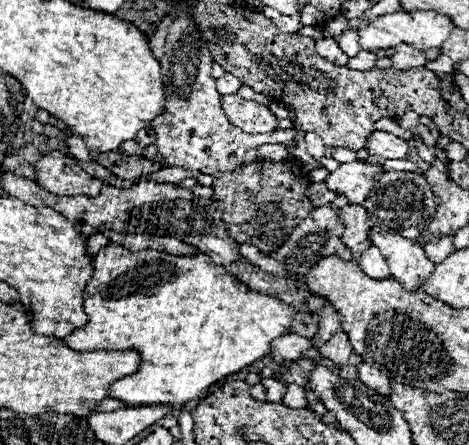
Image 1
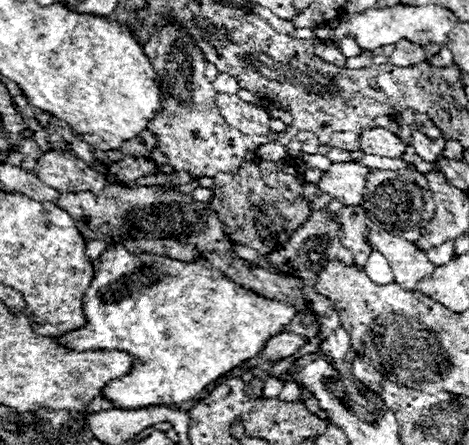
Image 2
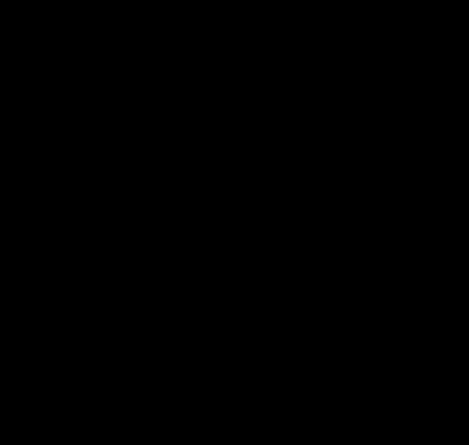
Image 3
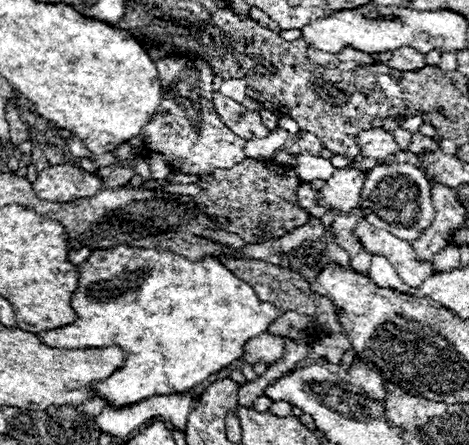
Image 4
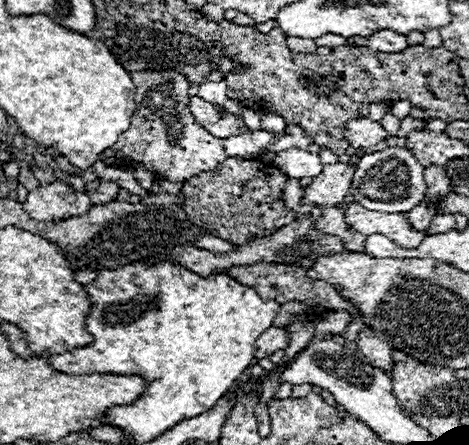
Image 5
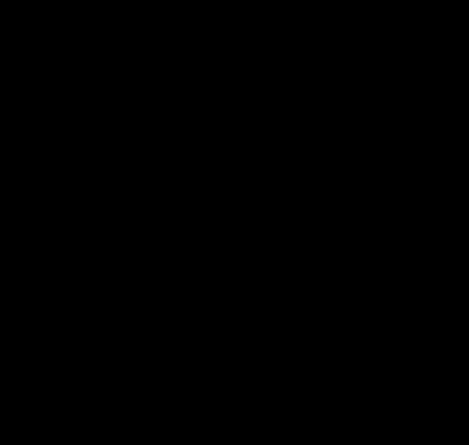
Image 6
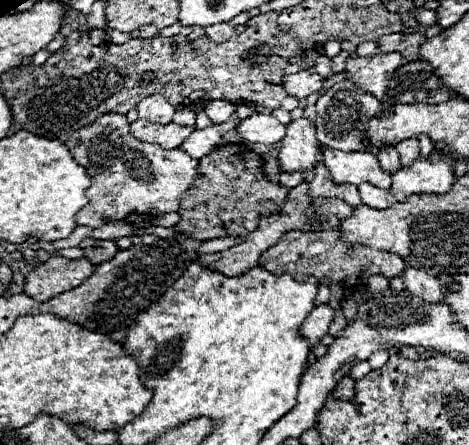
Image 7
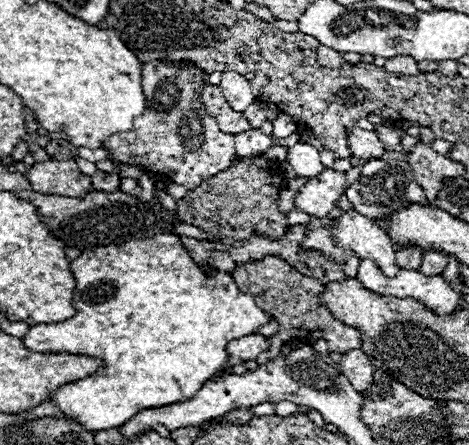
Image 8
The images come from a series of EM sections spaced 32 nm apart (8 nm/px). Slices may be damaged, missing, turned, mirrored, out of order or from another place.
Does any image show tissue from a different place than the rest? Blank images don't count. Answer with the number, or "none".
none

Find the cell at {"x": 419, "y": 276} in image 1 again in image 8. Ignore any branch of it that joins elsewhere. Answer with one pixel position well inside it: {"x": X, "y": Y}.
{"x": 353, "y": 231}

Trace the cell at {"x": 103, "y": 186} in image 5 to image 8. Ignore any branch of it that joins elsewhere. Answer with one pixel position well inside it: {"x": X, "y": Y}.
{"x": 108, "y": 183}

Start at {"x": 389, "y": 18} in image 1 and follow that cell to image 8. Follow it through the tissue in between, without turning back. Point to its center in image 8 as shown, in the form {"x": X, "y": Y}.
{"x": 384, "y": 26}

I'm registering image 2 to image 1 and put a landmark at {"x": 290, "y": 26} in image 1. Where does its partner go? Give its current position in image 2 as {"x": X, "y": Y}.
{"x": 287, "y": 28}

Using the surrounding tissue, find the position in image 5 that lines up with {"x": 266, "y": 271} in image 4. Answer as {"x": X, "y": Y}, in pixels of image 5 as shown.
{"x": 264, "y": 271}

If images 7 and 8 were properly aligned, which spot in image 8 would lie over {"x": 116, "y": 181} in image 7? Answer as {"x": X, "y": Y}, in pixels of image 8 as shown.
{"x": 165, "y": 128}

